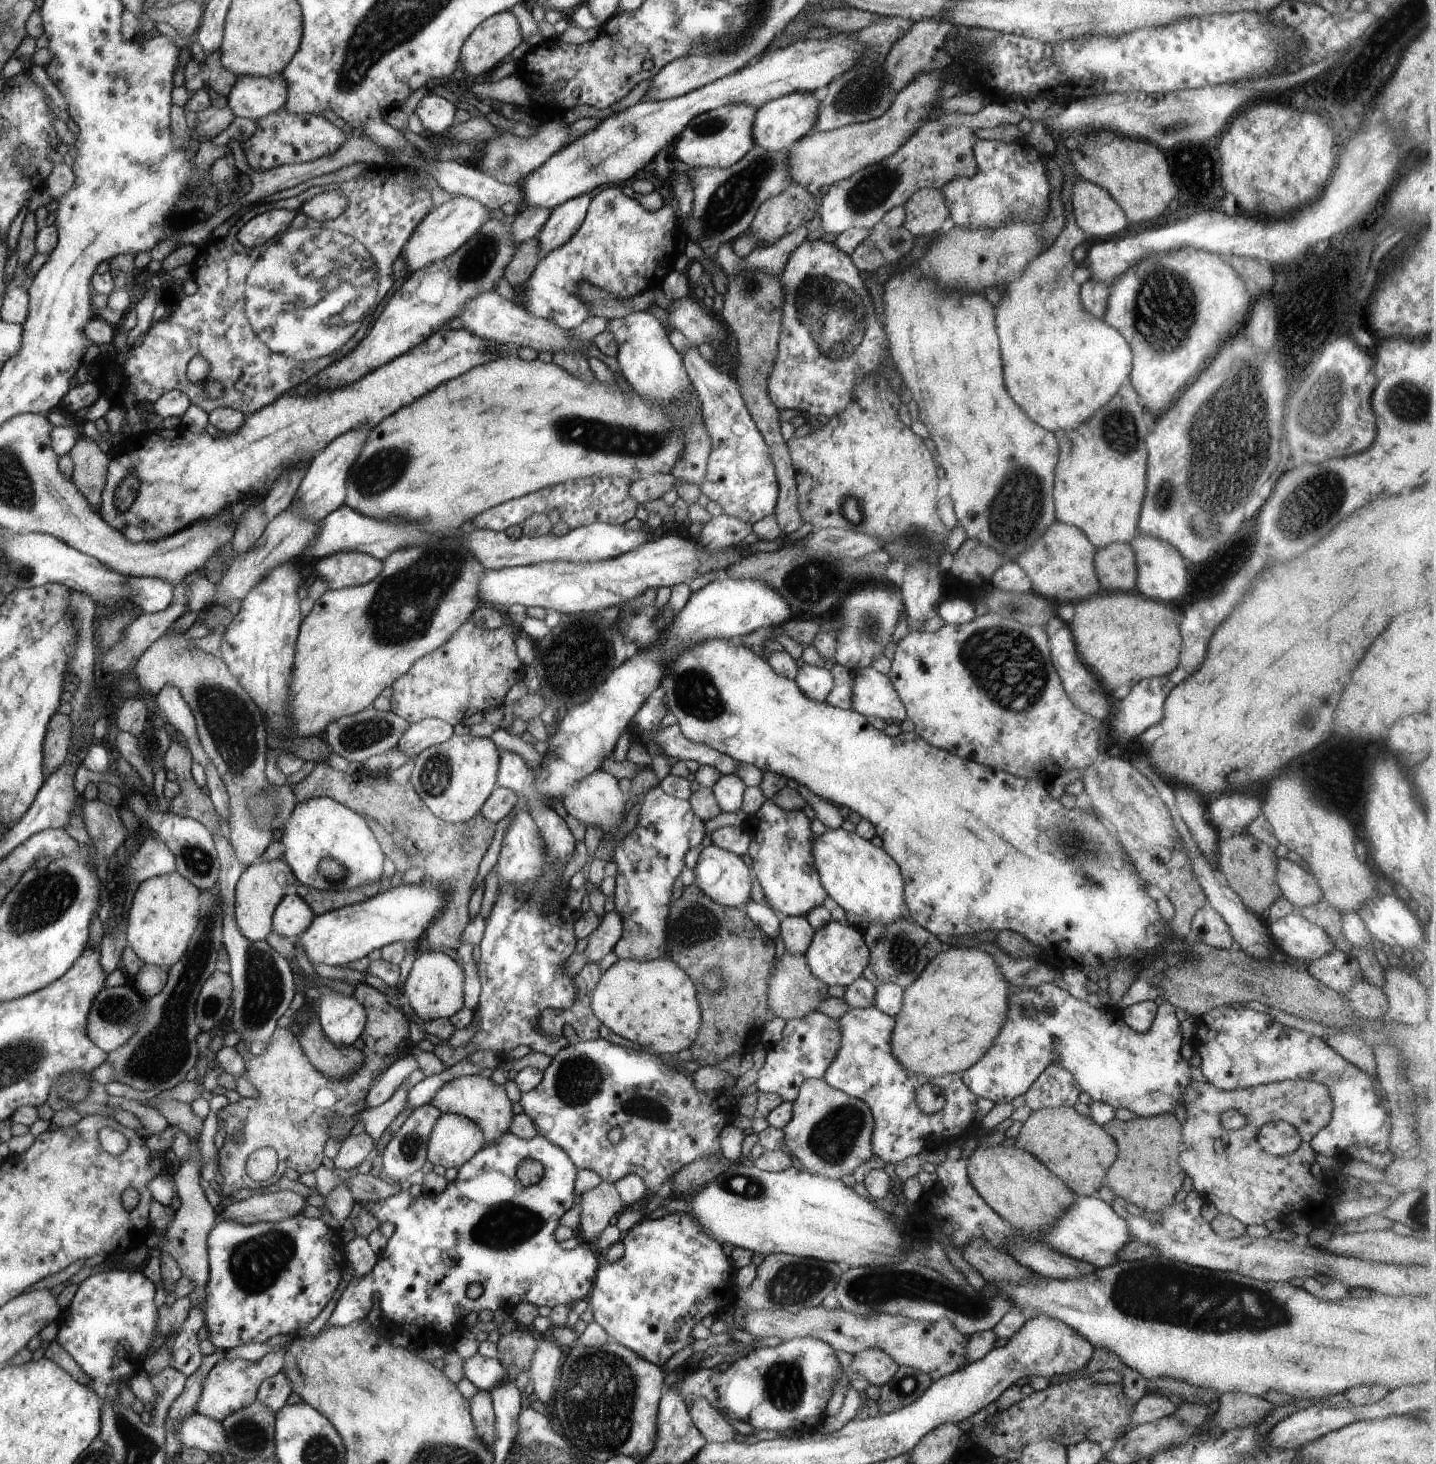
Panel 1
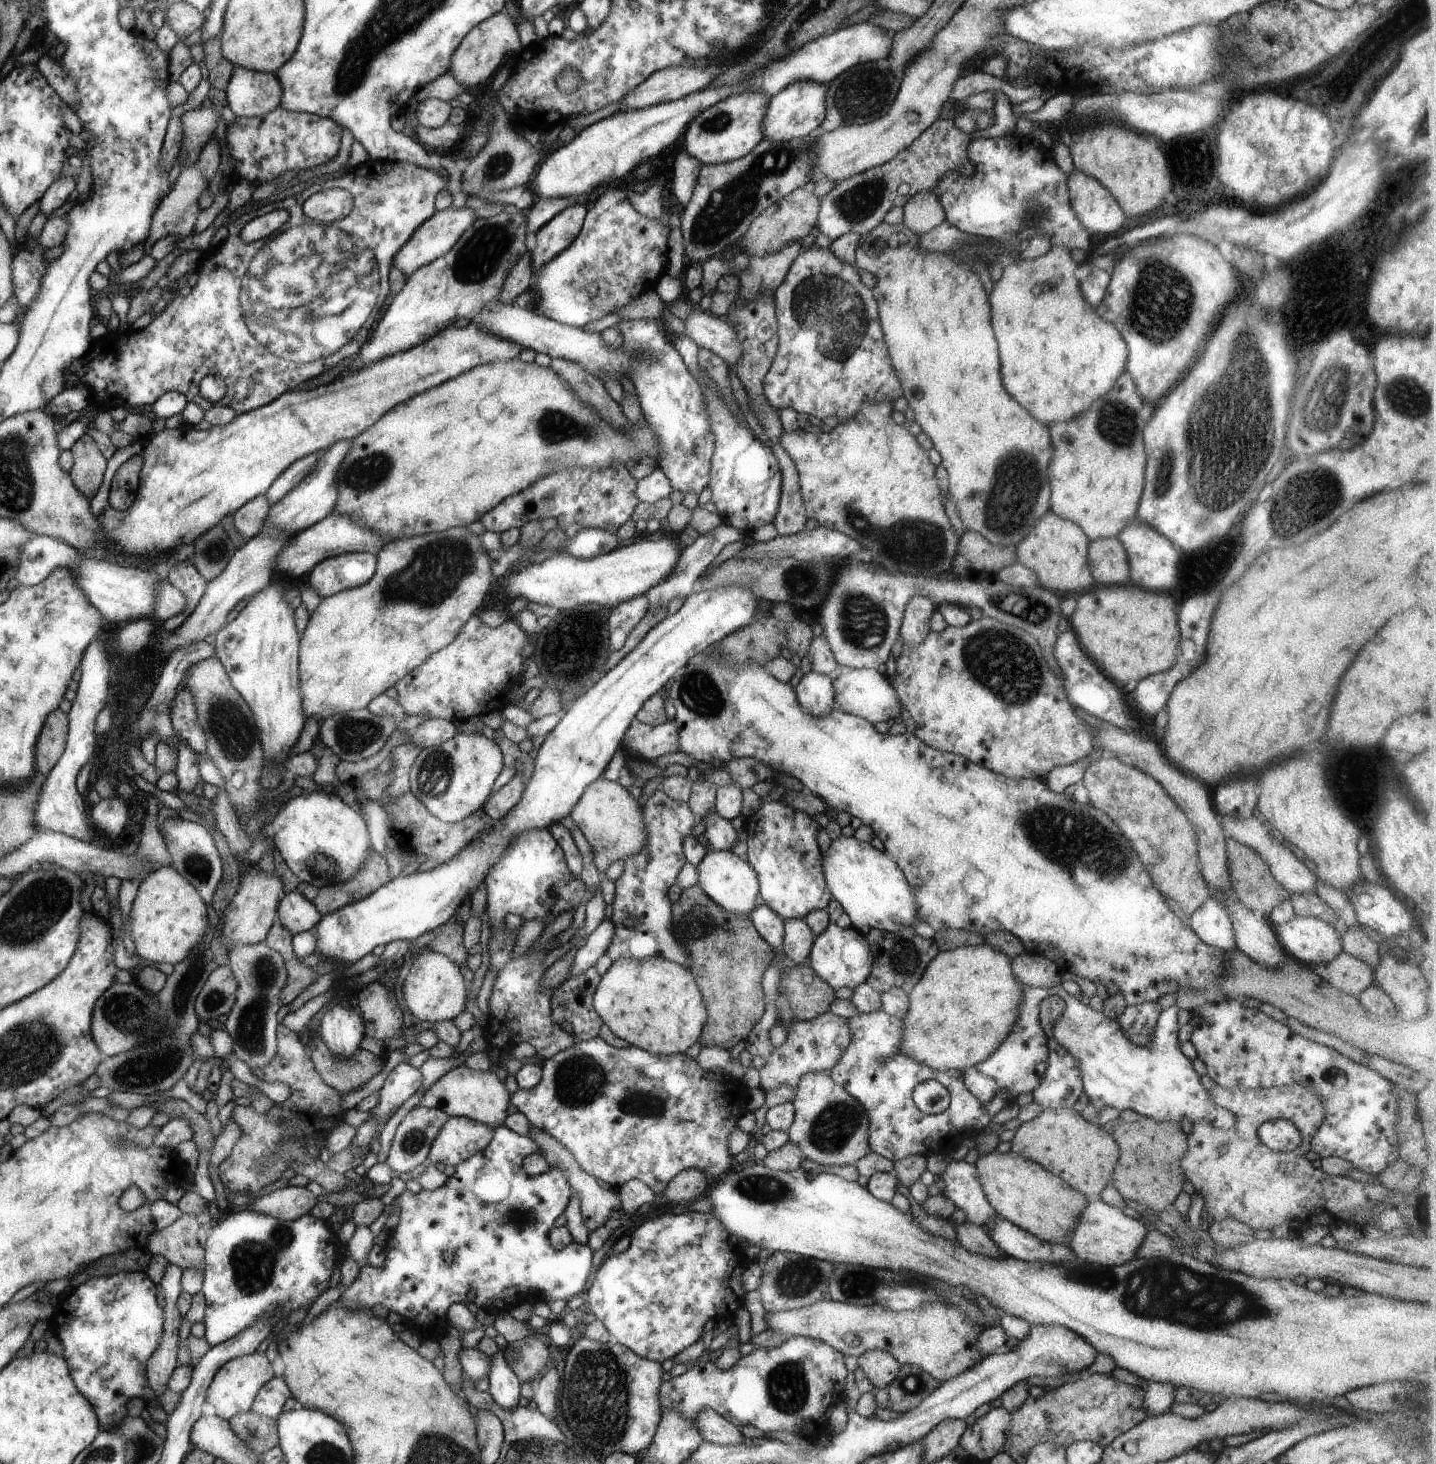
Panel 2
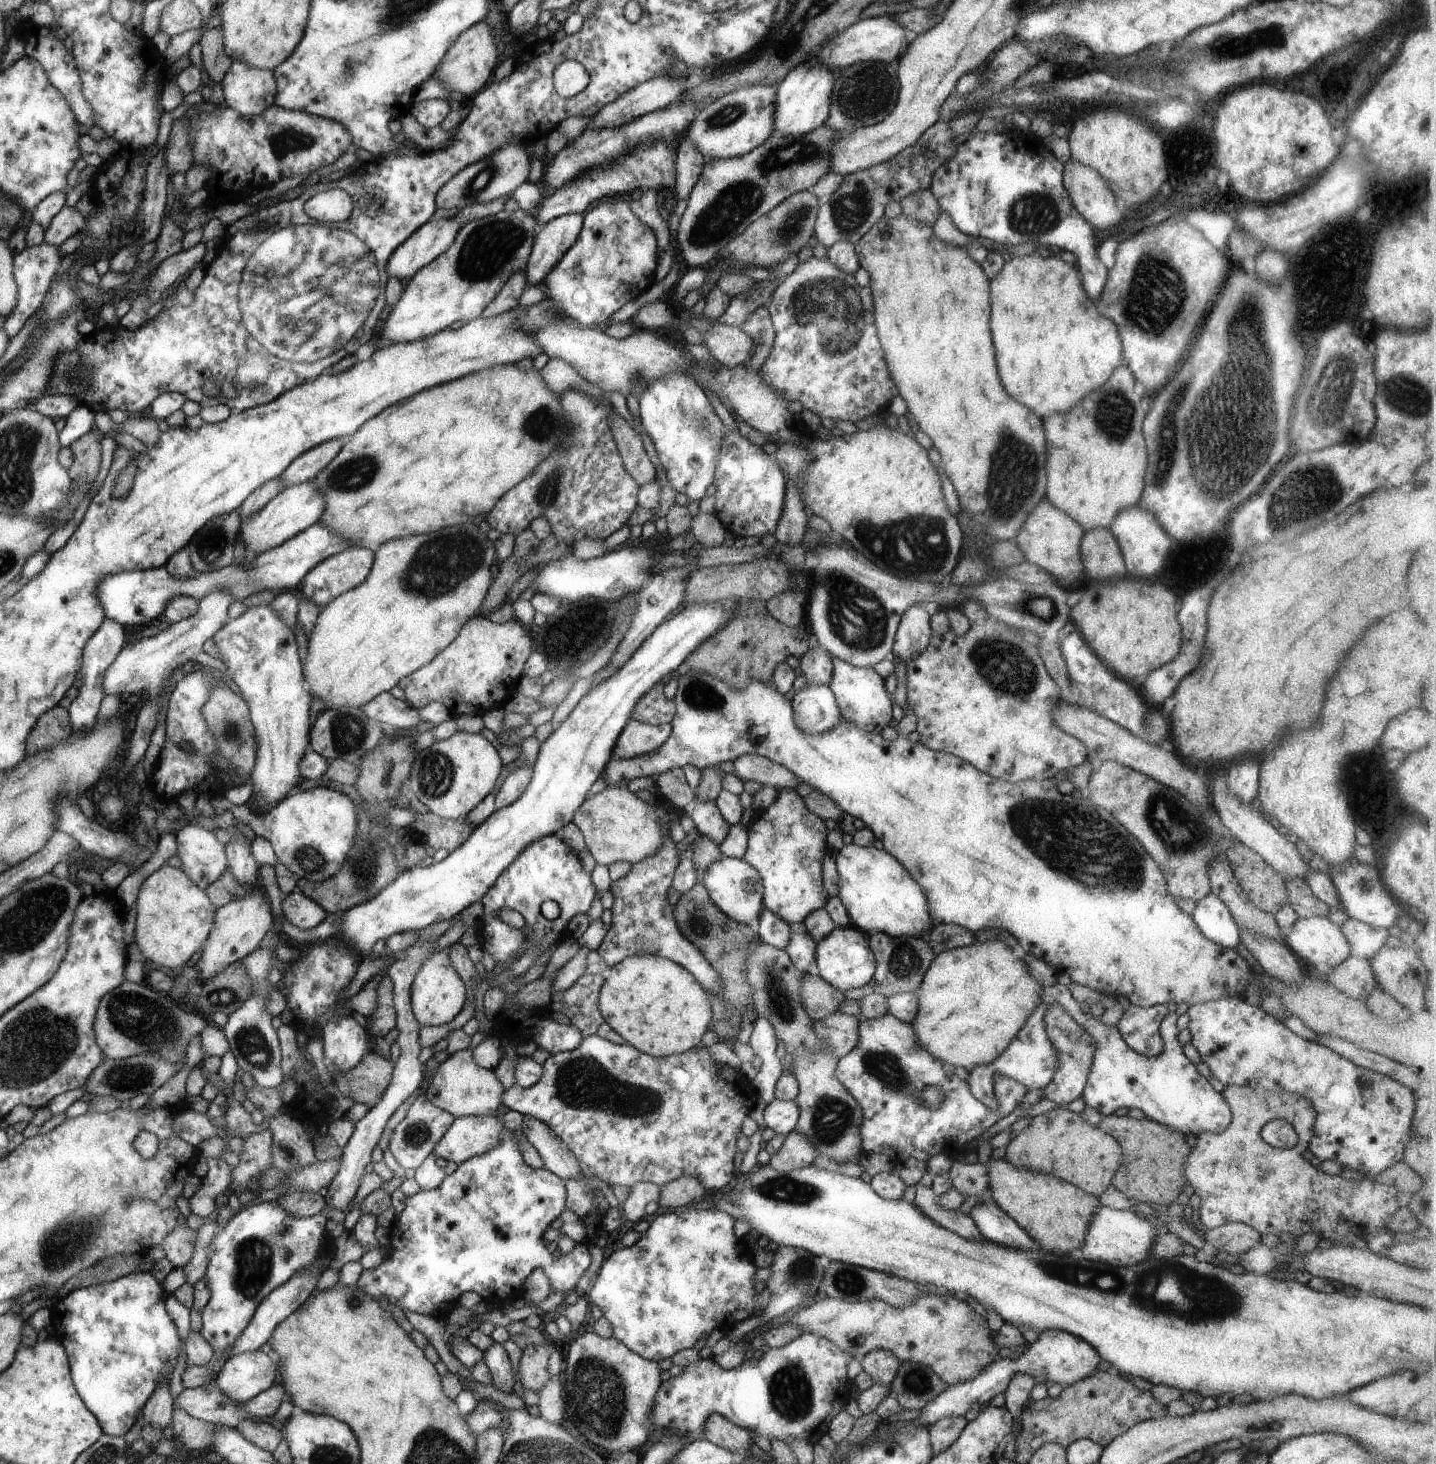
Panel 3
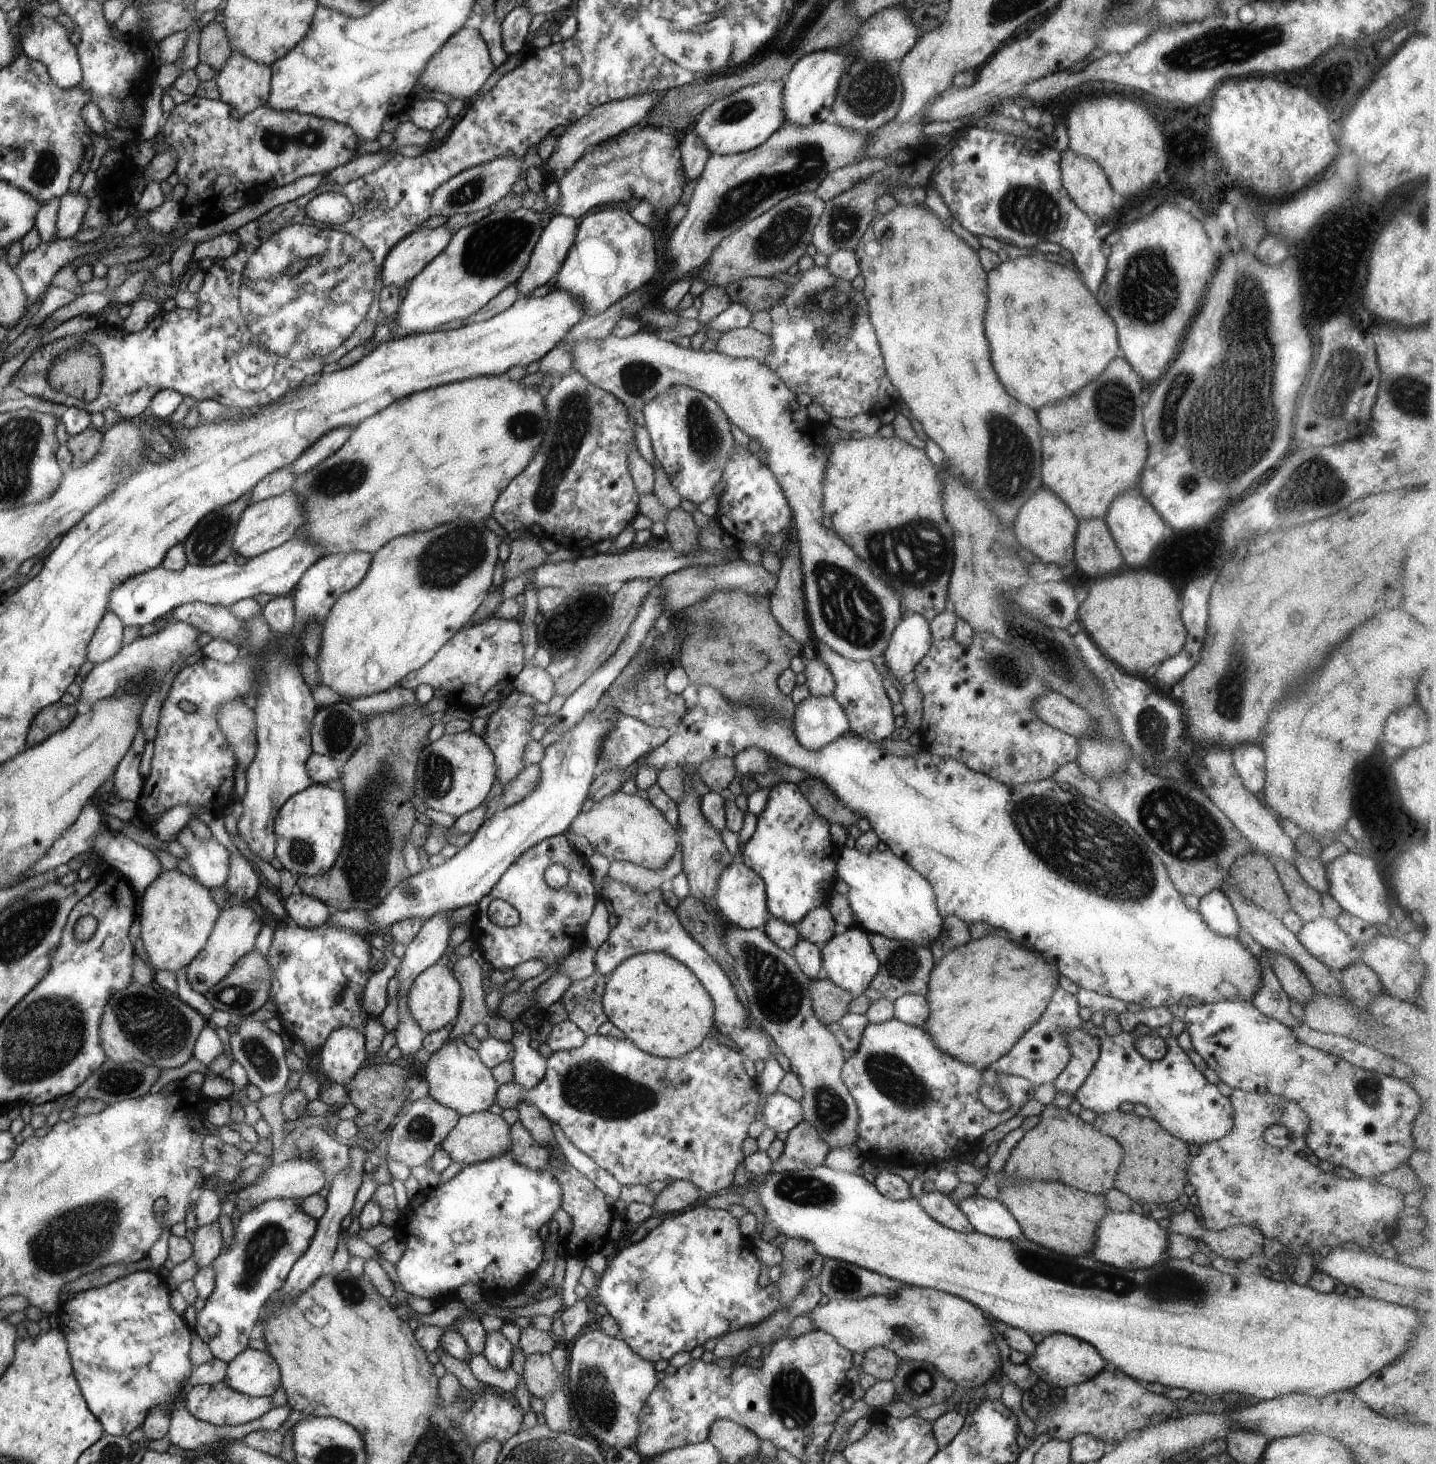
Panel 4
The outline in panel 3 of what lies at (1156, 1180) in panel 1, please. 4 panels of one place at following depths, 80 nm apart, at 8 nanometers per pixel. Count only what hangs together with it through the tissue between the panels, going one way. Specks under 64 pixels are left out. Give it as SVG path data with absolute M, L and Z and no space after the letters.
M1114 1113L1103 1115L1097 1127L1113 1136L1123 1148L1121 1168L1116 1174L1118 1178L1114 1178L1114 1184L1118 1184L1116 1188L1121 1190L1129 1199L1134 1200L1136 1204L1148 1202L1151 1206L1161 1210L1177 1200L1178 1195L1182 1192L1181 1188L1187 1182L1184 1166L1190 1154L1190 1147L1186 1144L1184 1135L1180 1135L1163 1124L1148 1118L1137 1120L1128 1115L1117 1116Z

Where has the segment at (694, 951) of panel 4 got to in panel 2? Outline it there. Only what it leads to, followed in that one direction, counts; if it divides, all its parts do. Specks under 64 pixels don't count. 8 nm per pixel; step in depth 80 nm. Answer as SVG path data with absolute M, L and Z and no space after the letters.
M660 790L654 791L653 796L644 802L643 817L647 824L647 842L638 854L624 860L622 876L615 880L610 919L615 931L605 954L613 962L619 958L642 960L660 957L690 967L691 956L671 929L668 889L676 882L686 862L682 852L682 838L692 836L692 829L700 822L700 818L686 803L670 800Z

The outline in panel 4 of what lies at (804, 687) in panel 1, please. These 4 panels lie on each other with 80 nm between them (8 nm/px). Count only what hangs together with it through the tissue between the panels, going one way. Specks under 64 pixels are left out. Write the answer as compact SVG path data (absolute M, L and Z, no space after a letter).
M809 695L796 705L793 731L798 744L809 751L819 751L851 732L849 718L836 699Z

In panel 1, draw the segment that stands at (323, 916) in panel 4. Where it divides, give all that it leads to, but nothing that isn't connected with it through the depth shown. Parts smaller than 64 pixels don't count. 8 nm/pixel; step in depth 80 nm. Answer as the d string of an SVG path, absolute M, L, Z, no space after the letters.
M300 894L282 898L273 918L273 931L294 942L317 918L314 910Z

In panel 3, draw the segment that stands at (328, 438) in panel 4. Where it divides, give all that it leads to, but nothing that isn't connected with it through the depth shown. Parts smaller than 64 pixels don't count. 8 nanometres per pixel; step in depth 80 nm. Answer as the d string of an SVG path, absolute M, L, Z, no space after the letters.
M337 438L326 442L302 453L288 469L281 474L281 483L286 486L299 485L313 478L340 452L347 443L348 438Z

